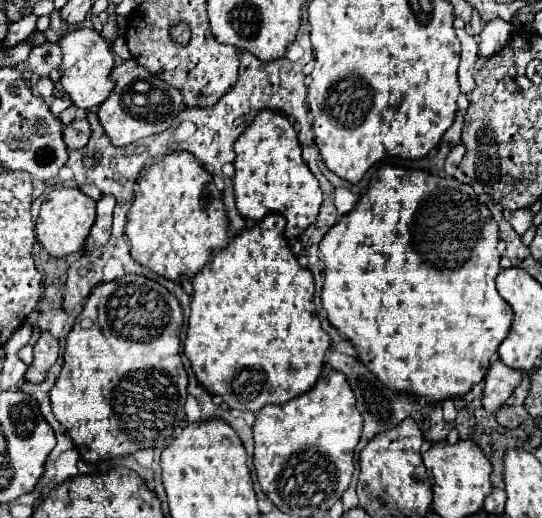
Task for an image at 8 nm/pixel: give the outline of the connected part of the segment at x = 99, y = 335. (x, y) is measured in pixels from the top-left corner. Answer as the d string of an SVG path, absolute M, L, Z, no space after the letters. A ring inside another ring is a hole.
M124 275L122 279L114 279L110 283L100 283L92 295L86 301L84 313L76 319L76 325L72 327L72 331L66 337L66 351L64 351L64 365L62 365L62 373L58 377L58 381L54 383L52 391L50 391L50 399L52 399L52 411L56 415L56 419L62 423L62 427L70 433L70 437L74 439L74 447L80 453L80 457L86 463L96 463L96 461L106 461L106 459L114 459L114 457L124 457L124 455L132 455L140 449L152 449L158 447L162 443L170 443L176 433L182 429L184 421L186 421L186 413L184 413L184 403L188 399L188 377L180 359L180 329L184 323L184 315L182 315L182 307L178 303L178 299L160 283L150 281L146 277L140 275ZM82 319L92 319L92 327L90 329L82 329L80 321Z

